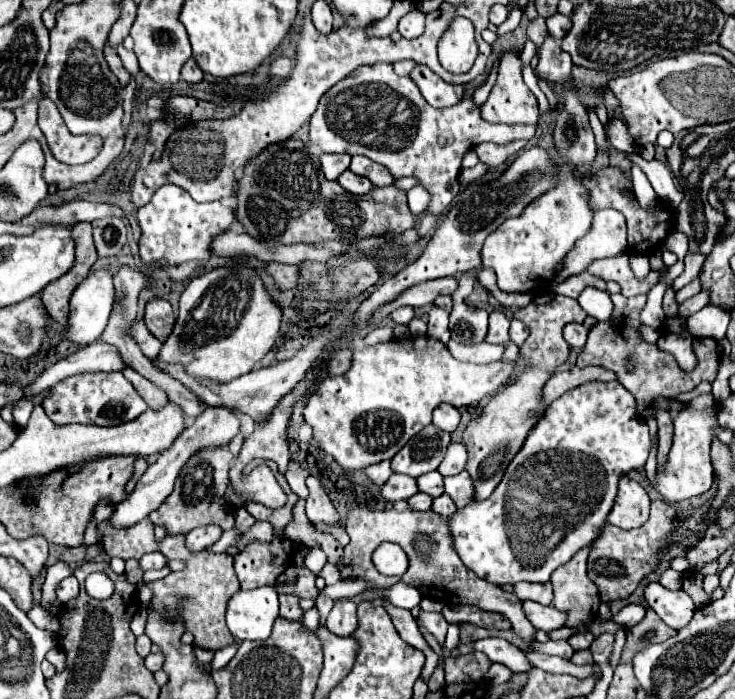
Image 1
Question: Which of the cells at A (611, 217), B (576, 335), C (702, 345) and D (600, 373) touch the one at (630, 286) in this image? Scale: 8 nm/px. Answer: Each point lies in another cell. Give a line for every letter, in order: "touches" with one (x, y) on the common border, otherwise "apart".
A: touches (604, 258)
B: apart
C: touches (631, 295)
D: apart

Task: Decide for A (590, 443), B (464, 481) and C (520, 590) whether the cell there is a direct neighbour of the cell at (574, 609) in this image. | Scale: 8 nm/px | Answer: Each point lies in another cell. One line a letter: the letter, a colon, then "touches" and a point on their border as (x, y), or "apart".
A: touches (567, 561)
B: apart
C: touches (552, 591)

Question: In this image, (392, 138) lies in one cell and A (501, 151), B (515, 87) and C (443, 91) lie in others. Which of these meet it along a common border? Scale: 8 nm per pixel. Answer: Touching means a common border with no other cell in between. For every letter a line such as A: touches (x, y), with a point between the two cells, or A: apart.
A: touches (499, 143)
B: touches (502, 123)
C: touches (427, 100)

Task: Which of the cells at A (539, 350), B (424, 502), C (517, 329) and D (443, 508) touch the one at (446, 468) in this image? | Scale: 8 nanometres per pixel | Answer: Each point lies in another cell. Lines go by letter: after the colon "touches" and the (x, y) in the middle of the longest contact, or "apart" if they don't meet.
A: touches (466, 455)
B: apart
C: apart
D: apart

